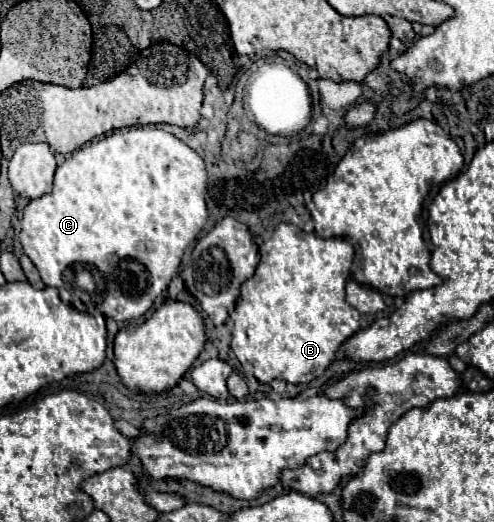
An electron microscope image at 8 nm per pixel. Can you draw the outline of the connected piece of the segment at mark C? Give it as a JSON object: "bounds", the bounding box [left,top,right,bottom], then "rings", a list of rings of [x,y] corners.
{"bounds":[19,127,209,321],"rings":[[[157,127],[117,129],[103,139],[85,143],[57,167],[53,191],[31,199],[23,209],[19,241],[43,283],[59,289],[65,303],[87,311],[93,301],[105,317],[115,321],[139,319],[177,275],[185,249],[195,241],[209,217],[205,181],[203,159],[175,135]]]}

